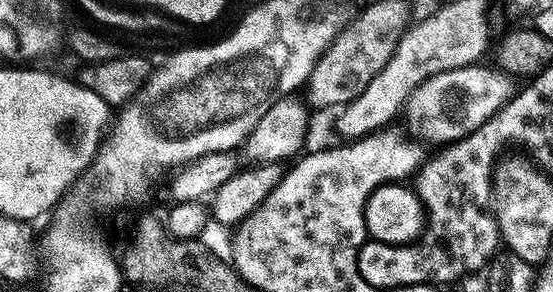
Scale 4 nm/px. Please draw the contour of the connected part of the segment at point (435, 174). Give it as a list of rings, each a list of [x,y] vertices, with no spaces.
[[[504,118],[504,122],[488,119],[486,124],[460,141],[447,143],[418,168],[414,189],[425,214],[422,237],[412,243],[396,245],[398,250],[420,250],[420,254],[460,254],[468,258],[464,262],[464,275],[480,271],[495,257],[500,246],[497,222],[489,210],[491,183],[496,156],[504,144],[519,144],[520,134],[512,134],[516,126]]]

